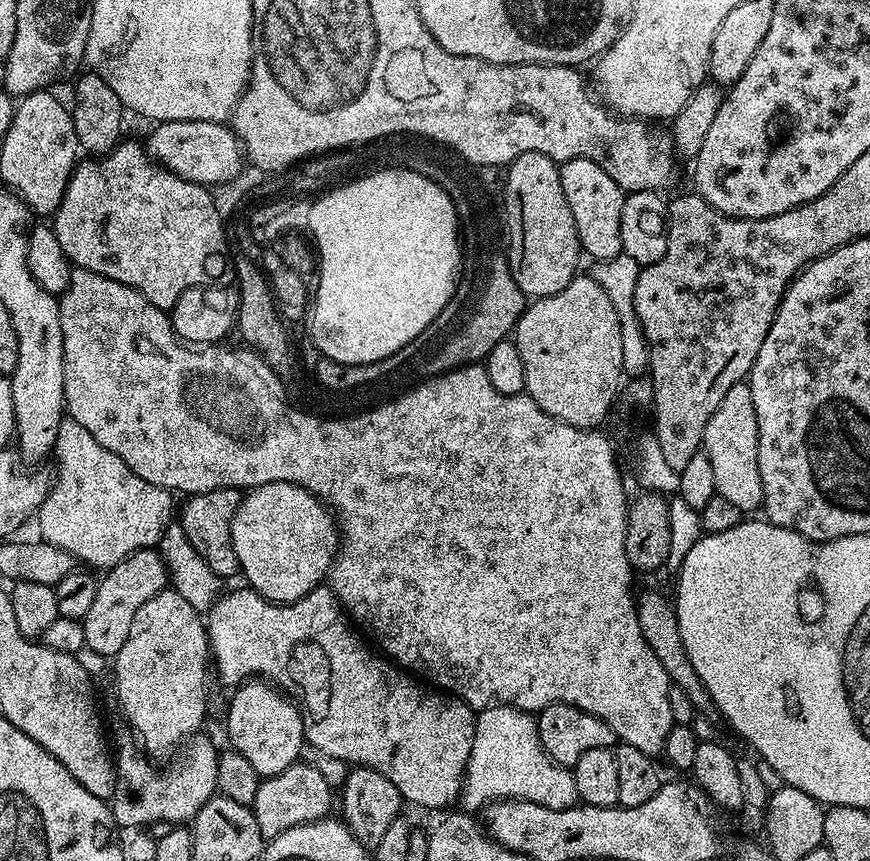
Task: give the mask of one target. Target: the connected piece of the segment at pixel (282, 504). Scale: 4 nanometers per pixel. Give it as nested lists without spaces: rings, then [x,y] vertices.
[[[270,482],[251,489],[241,499],[232,519],[232,537],[240,572],[248,579],[245,580],[247,587],[274,604],[289,604],[325,583],[340,547],[341,533],[338,531],[337,517],[312,492],[290,482]]]

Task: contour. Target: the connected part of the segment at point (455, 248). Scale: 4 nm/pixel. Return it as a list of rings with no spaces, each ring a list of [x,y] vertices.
[[[391,168],[381,172],[368,172],[361,180],[352,180],[349,184],[341,183],[341,188],[333,187],[311,201],[312,228],[320,236],[320,248],[324,248],[324,284],[320,288],[319,306],[311,306],[312,340],[316,343],[317,353],[334,363],[346,365],[372,364],[390,358],[396,351],[402,350],[411,340],[418,338],[438,318],[438,314],[450,302],[456,290],[458,273],[462,268],[462,235],[458,227],[455,206],[451,198],[430,178],[422,173],[412,172],[406,168]]]

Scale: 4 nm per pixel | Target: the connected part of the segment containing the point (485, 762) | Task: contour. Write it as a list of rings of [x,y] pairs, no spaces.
[[[493,706],[483,709],[476,717],[476,733],[474,734],[474,746],[470,750],[468,770],[464,774],[462,785],[462,804],[468,810],[480,810],[484,805],[497,799],[529,800],[538,802],[550,810],[562,810],[571,808],[577,803],[576,779],[567,767],[555,764],[544,752],[540,741],[540,735],[536,729],[536,721],[527,712],[519,708],[507,706]]]

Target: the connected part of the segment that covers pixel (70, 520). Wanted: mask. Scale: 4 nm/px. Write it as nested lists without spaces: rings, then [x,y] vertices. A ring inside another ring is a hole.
[[[69,416],[59,424],[53,451],[55,460],[58,460],[58,470],[56,476],[54,472],[52,489],[36,515],[40,530],[38,534],[45,543],[58,546],[77,561],[86,562],[90,564],[89,567],[100,568],[99,570],[112,568],[138,549],[153,549],[159,545],[163,532],[174,520],[173,493],[139,478],[122,458],[95,441],[84,426],[74,422]]]

